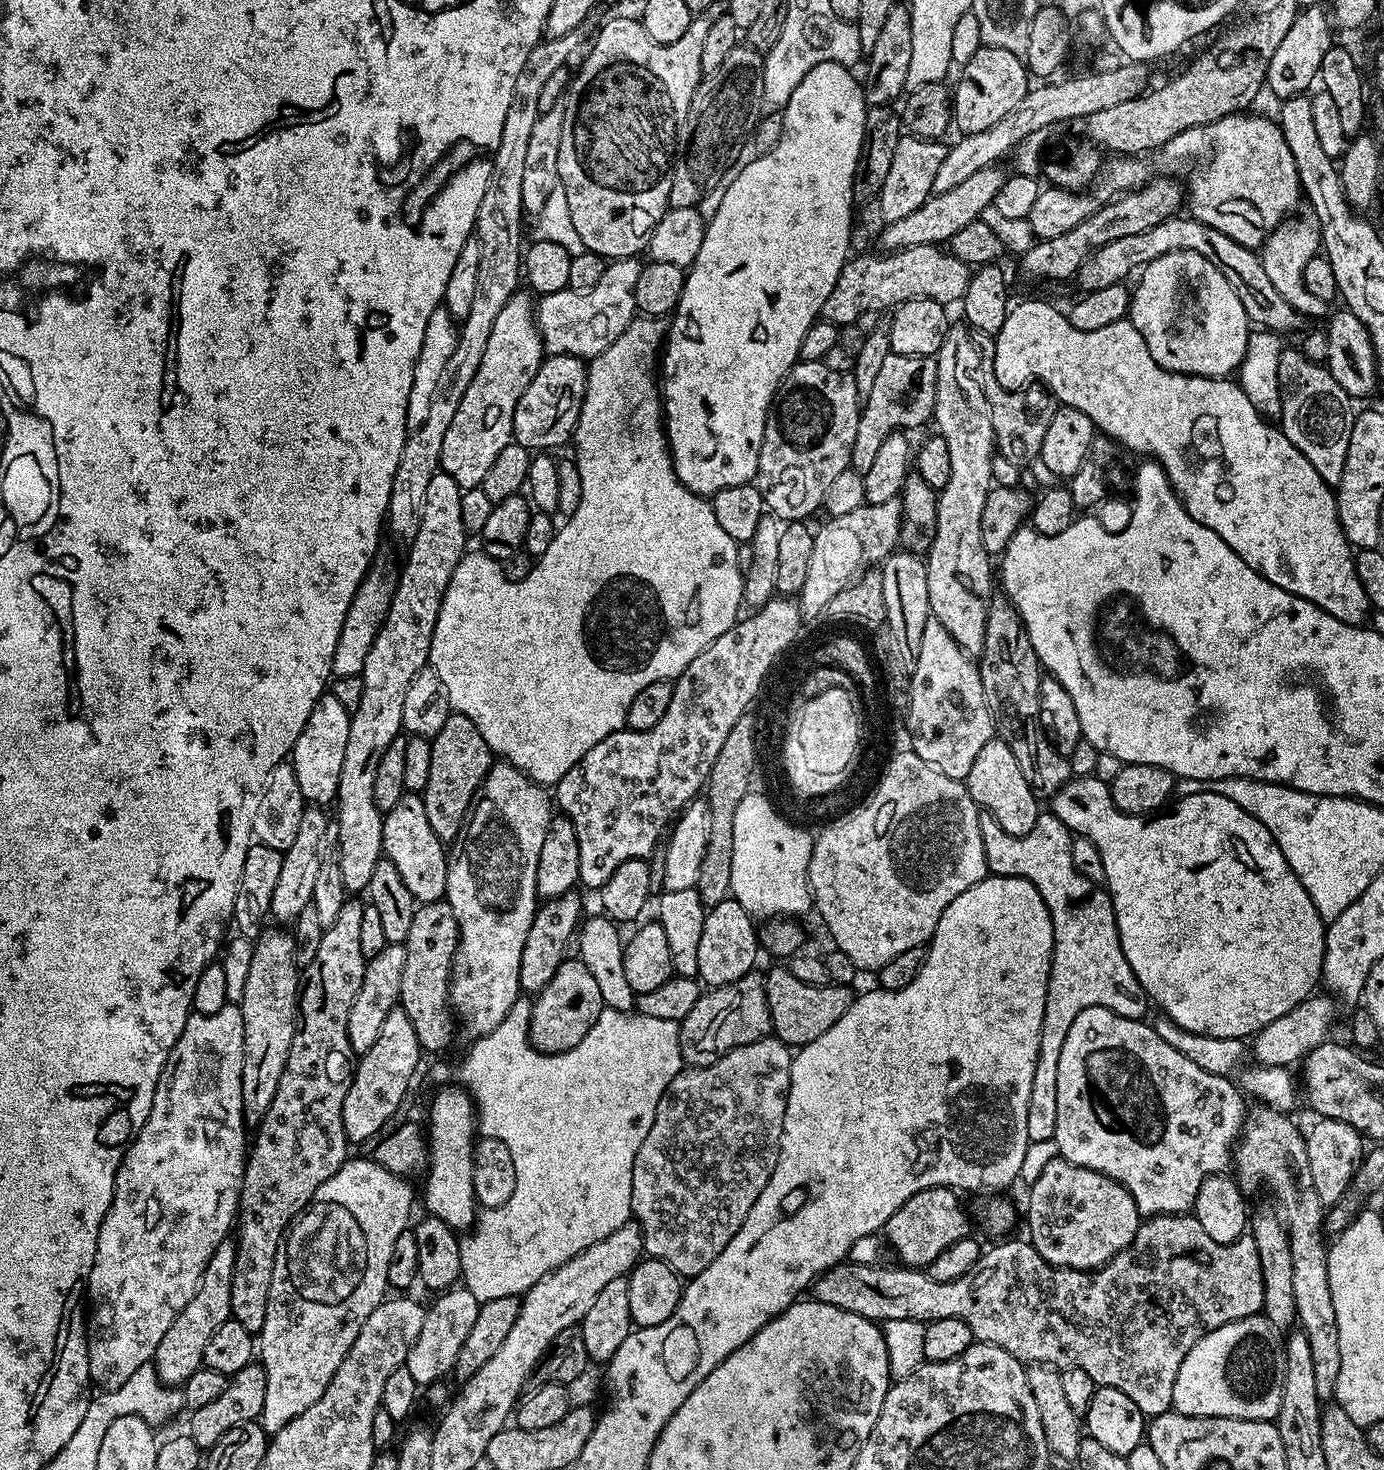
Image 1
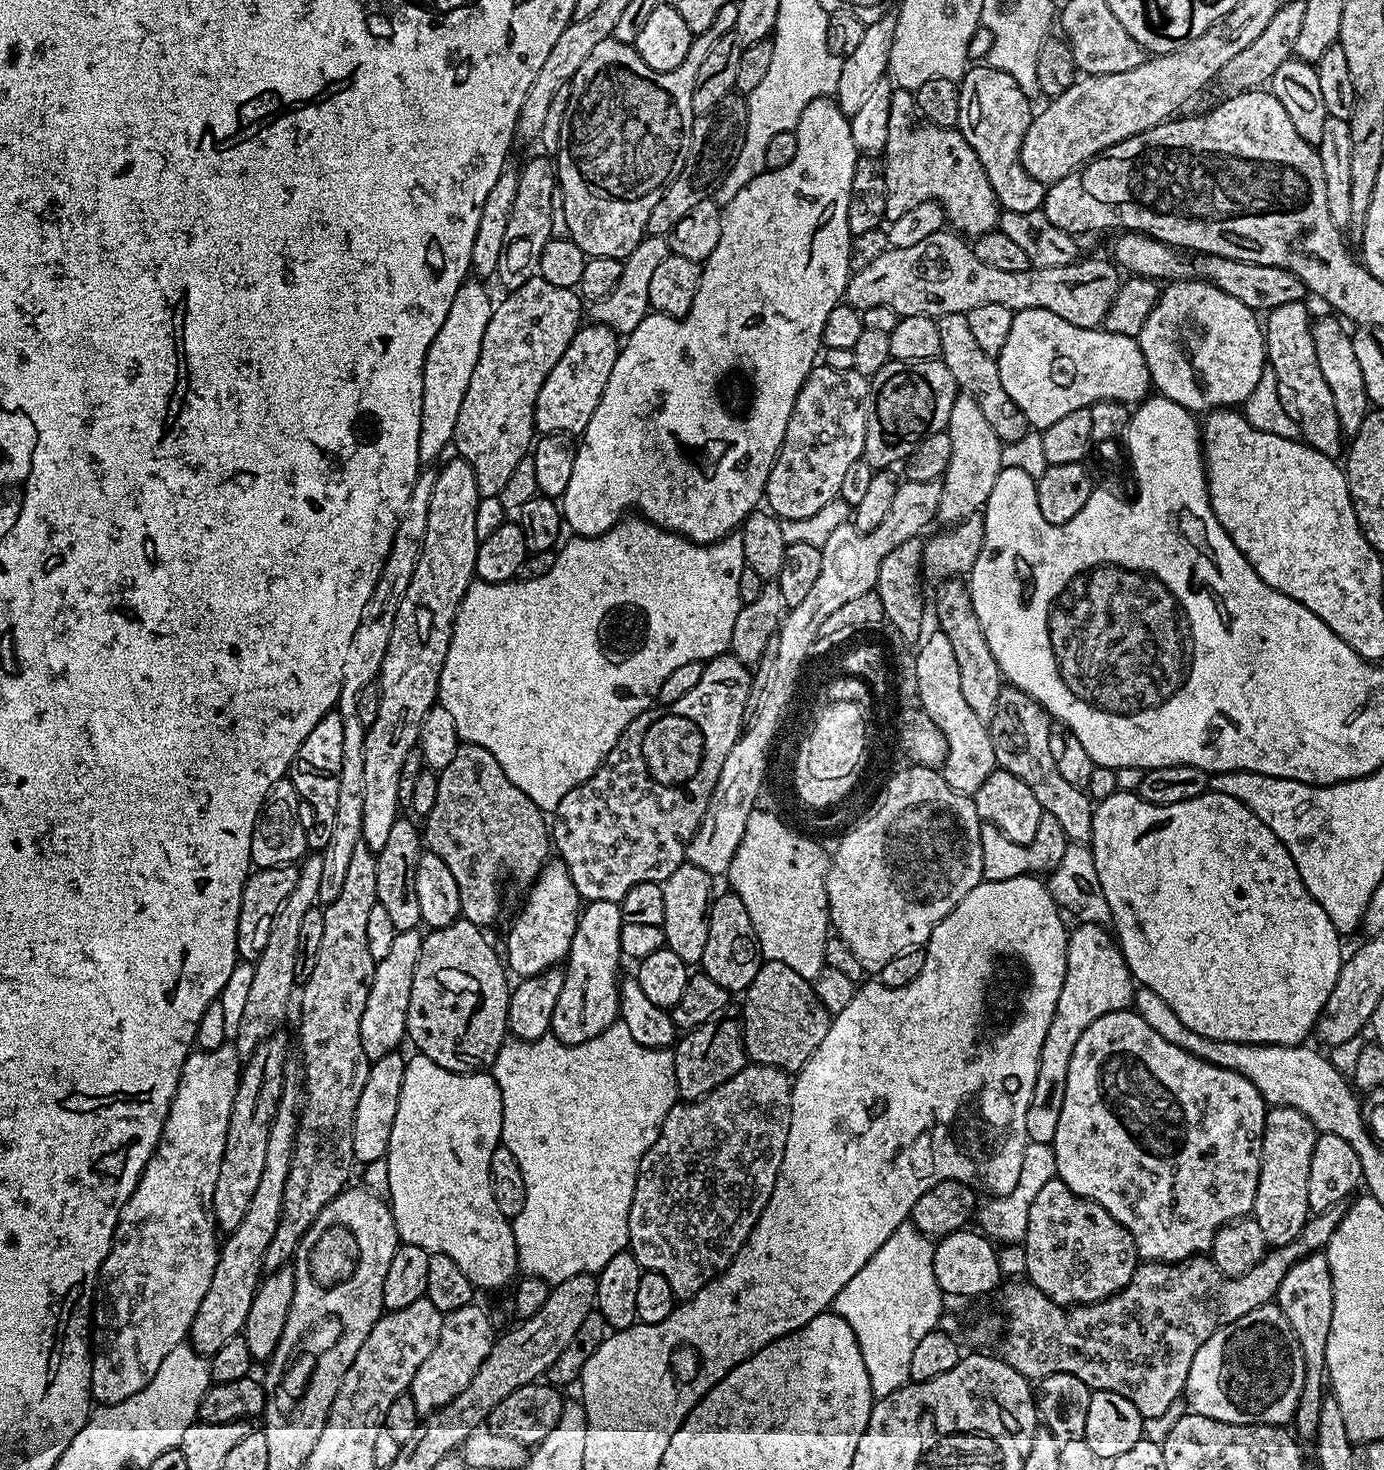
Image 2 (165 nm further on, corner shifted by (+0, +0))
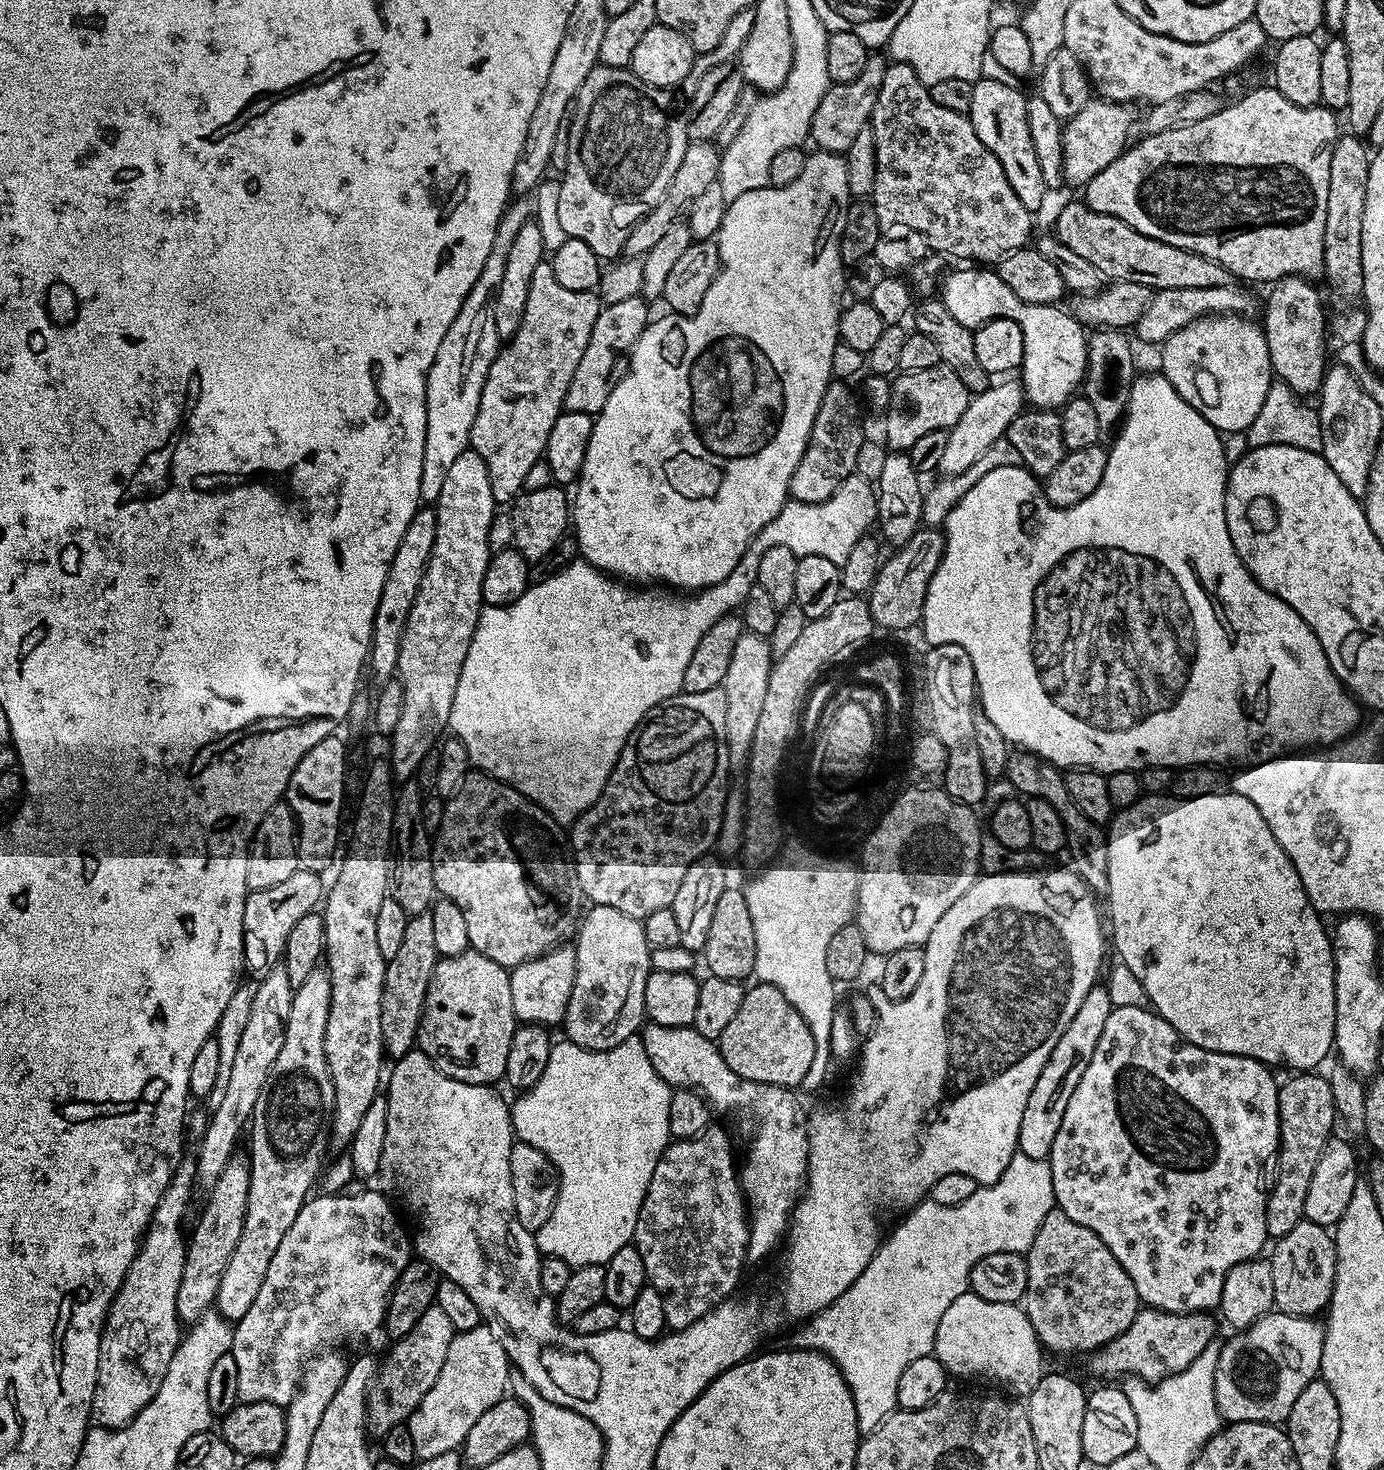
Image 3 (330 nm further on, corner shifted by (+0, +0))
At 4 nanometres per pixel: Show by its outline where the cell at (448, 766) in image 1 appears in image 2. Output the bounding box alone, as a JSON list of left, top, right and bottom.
[422,743,550,926]

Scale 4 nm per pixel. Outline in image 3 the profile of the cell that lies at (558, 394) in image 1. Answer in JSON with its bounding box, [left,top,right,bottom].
[564,295,650,417]

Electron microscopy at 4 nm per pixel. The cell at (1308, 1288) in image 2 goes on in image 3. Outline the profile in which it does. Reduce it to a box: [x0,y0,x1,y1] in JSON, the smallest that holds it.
[1270,1220,1336,1318]

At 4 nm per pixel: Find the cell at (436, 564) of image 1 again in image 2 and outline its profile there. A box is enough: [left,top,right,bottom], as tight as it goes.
[360,458,480,853]

